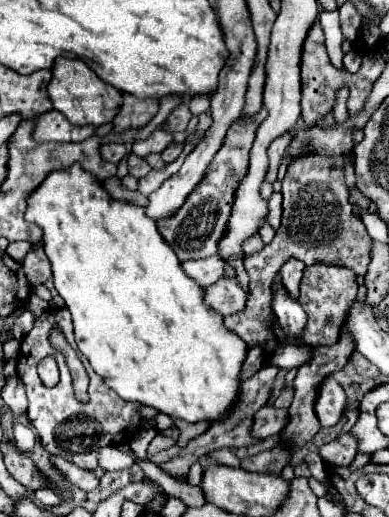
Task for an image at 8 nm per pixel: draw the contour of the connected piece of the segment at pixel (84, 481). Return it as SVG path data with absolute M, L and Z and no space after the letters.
M52 457L52 461L54 461L56 469L62 471L62 473L68 477L68 481L70 481L72 485L76 485L76 487L80 487L80 489L84 489L84 491L92 491L92 489L98 487L98 483L100 483L98 473L94 473L94 471L84 471L84 469L72 465L70 461L64 461L62 457Z

